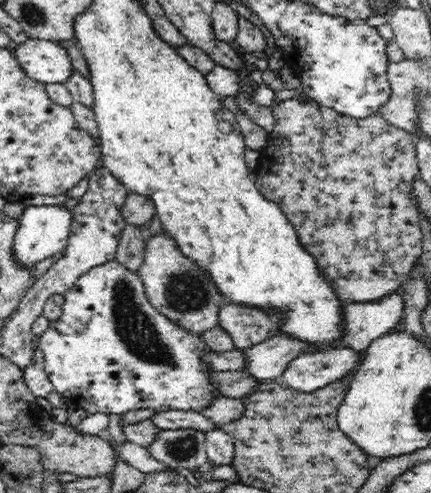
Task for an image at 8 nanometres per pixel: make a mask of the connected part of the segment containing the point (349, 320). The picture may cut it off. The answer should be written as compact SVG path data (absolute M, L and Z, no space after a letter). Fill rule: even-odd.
M403 286L395 293L368 302L342 304L342 338L334 345L353 347L359 356L367 351L371 341L389 334L403 317Z

